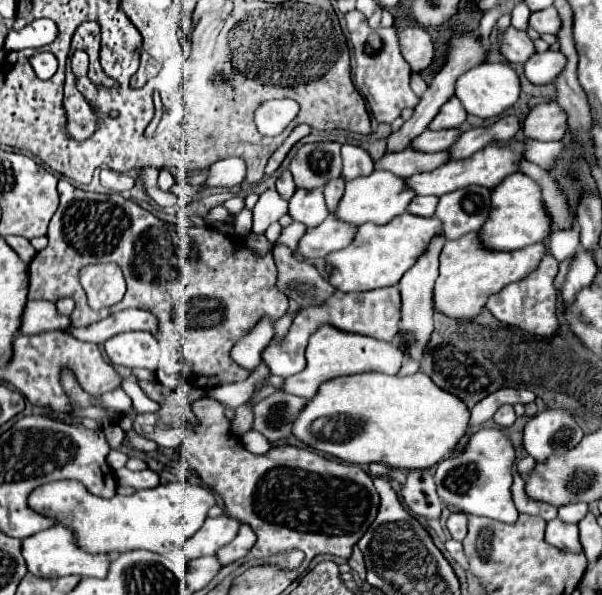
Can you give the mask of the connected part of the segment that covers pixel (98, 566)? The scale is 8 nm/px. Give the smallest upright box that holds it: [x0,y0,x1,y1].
[22,525,110,579]

